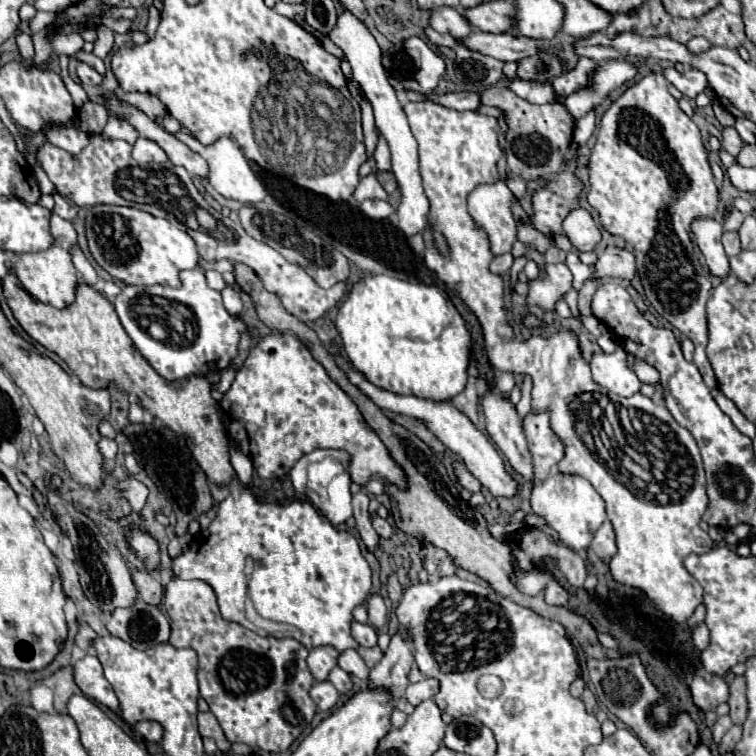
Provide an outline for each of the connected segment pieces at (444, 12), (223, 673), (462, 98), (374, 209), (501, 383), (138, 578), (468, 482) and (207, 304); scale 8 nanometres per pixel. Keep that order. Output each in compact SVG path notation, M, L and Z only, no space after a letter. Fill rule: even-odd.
M441 7L441 9L431 11L429 25L439 33L449 33L457 39L467 39L473 29L473 25L467 21L467 17L451 7Z
M171 579L169 585L165 587L165 609L169 613L169 619L171 619L171 637L169 637L169 643L173 647L191 647L197 651L199 655L199 671L197 671L197 677L199 677L199 695L209 703L209 711L217 717L225 737L231 741L231 743L245 743L245 745L251 745L251 747L259 747L263 751L269 751L269 753L283 753L289 749L289 745L303 733L303 729L311 723L313 715L315 715L315 703L313 699L309 697L309 687L313 685L313 675L307 667L307 649L303 643L291 639L291 637L281 637L281 639L275 639L275 637L259 637L247 629L243 629L241 625L237 623L227 623L223 621L221 613L219 613L219 607L217 607L217 599L215 599L215 591L205 583L205 581L183 581L183 579Z
M461 91L461 93L429 93L427 99L431 99L433 103L437 105L443 105L447 109L455 109L455 111L467 111L467 109L477 109L481 103L479 103L479 95L477 93L467 93L467 91Z
M377 199L363 201L359 209L371 219L387 219L395 213L395 205L391 201L377 201Z
M496 371L494 381L497 389L499 389L505 397L509 397L510 392L516 385L514 375L509 372Z
M137 571L133 575L135 575L133 581L139 591L139 597L149 605L159 605L163 599L163 585L155 577L151 577L147 571Z
M453 461L453 471L455 471L455 477L459 481L459 485L471 493L477 493L481 491L481 483L469 473L469 469L465 467L463 461Z
M199 267L179 271L179 279L181 287L127 285L113 301L121 325L135 347L167 381L177 381L187 375L207 375L209 371L223 371L237 357L241 337L257 331L255 327L249 327L239 315L231 315L225 309L221 293L207 285L205 275ZM149 321L157 321L163 325L167 333L163 341L149 335Z

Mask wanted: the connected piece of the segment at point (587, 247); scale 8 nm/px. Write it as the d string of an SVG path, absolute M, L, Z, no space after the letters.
M581 207L573 209L567 215L567 219L563 221L563 229L565 229L565 235L569 237L569 241L581 253L591 251L601 241L601 229L597 227L591 213L587 209L581 209Z

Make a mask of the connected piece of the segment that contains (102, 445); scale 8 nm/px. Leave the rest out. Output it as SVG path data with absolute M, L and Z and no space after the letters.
M101 437L99 441L99 451L101 455L107 459L107 461L115 461L115 453L117 453L117 443L113 439L107 439L107 437Z

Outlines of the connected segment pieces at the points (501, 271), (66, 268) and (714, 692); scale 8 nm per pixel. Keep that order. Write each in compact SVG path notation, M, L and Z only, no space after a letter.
M505 253L505 255L499 255L491 261L489 265L489 271L495 273L495 275L505 275L513 265L513 255L511 253Z
M51 217L50 223L62 222L64 228L50 228L52 237L55 238L53 245L49 247L49 251L39 251L39 253L27 253L23 255L17 263L7 263L7 267L11 271L17 273L23 289L27 293L31 293L35 299L47 303L47 305L53 305L53 307L63 307L63 305L69 305L73 299L75 299L75 285L79 283L79 277L77 277L77 271L71 263L71 255L69 255L69 245L77 243L77 233L73 224L68 223L67 220L57 217Z
M695 677L689 689L693 695L693 703L703 711L715 709L729 697L729 687L721 677L713 677L709 683L703 677Z

